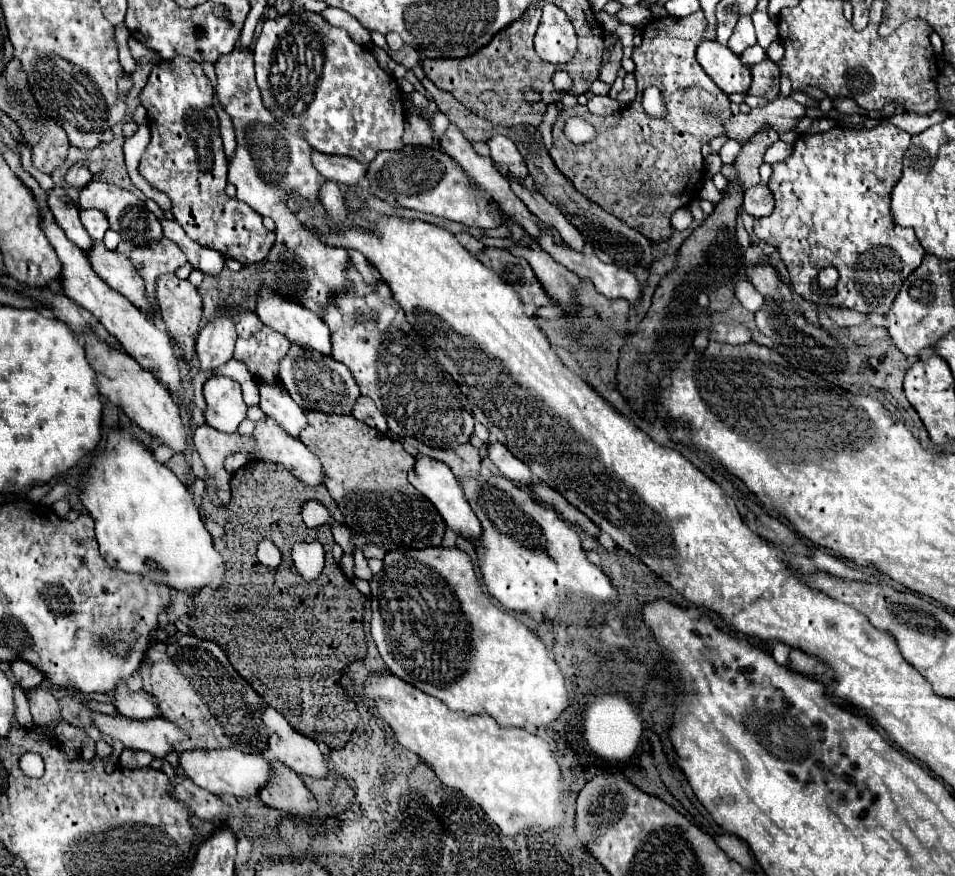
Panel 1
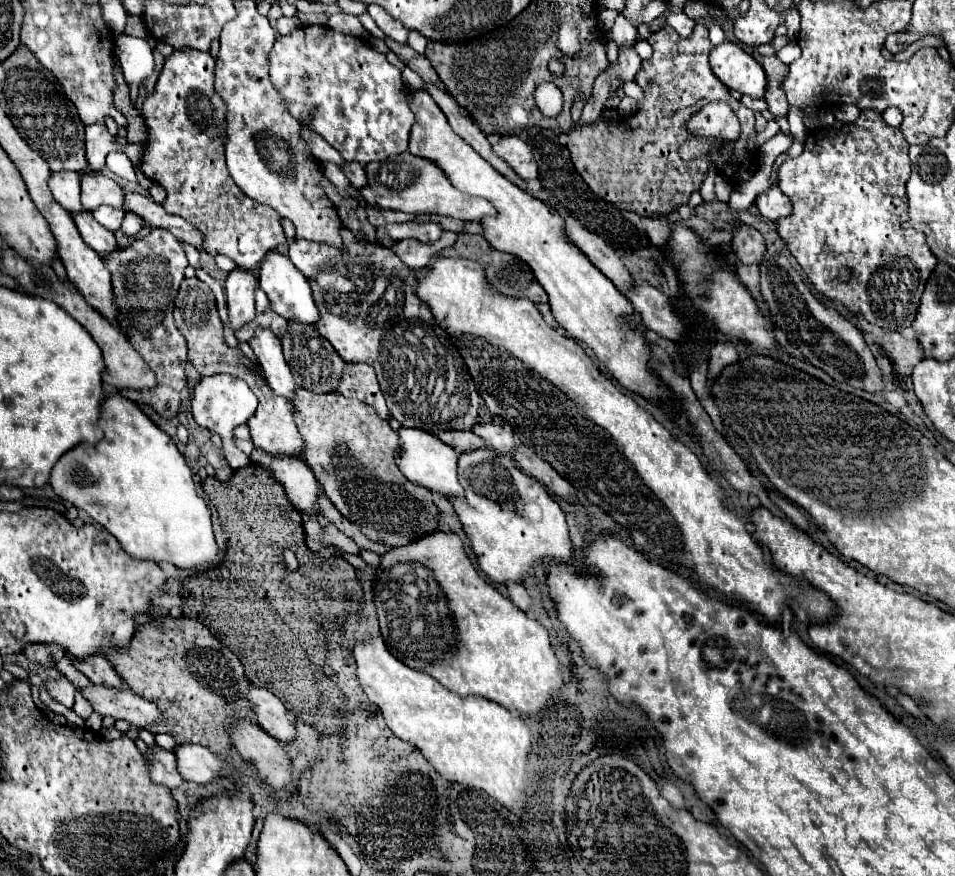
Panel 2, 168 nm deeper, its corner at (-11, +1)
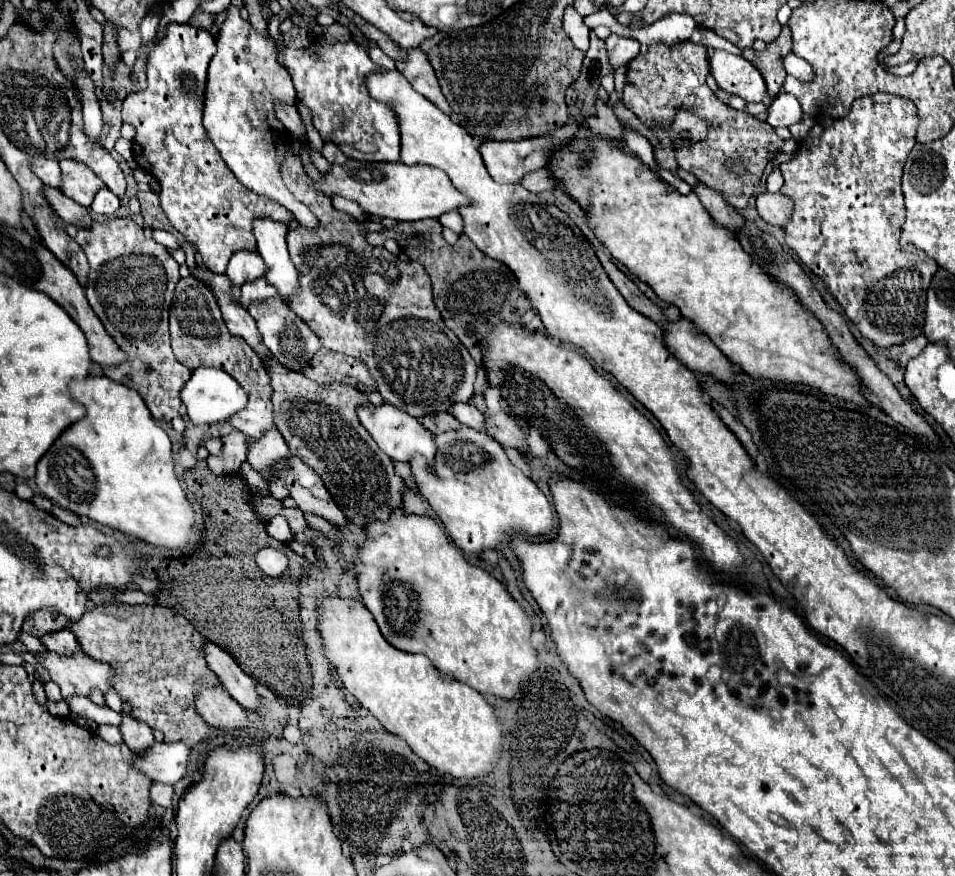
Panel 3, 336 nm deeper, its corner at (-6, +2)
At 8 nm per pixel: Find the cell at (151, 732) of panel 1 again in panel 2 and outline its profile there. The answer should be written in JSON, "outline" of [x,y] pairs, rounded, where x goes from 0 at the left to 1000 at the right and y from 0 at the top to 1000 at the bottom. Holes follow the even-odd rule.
{"outline":[[[92,783],[84,788],[105,817],[117,817],[119,822],[132,822],[142,833],[157,833],[170,822],[168,808],[138,788],[121,788],[111,783]]]}

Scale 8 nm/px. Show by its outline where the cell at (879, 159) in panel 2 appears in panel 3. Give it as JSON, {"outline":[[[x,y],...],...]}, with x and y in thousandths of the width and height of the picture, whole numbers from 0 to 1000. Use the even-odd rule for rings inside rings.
{"outline":[[[918,106],[918,108],[908,108],[902,113],[893,115],[891,127],[876,136],[870,145],[866,145],[860,154],[858,161],[851,156],[843,156],[837,163],[837,170],[832,172],[832,179],[826,186],[818,186],[818,200],[822,204],[820,213],[818,213],[818,223],[824,223],[830,229],[830,248],[822,259],[822,275],[824,280],[835,289],[835,293],[839,296],[839,300],[843,305],[847,305],[853,314],[858,314],[866,325],[868,332],[872,334],[872,339],[876,341],[876,346],[883,350],[883,355],[887,357],[887,362],[893,366],[893,371],[897,371],[897,376],[902,378],[904,385],[908,385],[910,389],[914,389],[918,396],[935,396],[935,394],[943,394],[950,387],[956,387],[960,382],[966,380],[966,369],[969,369],[969,344],[971,344],[971,330],[973,323],[979,314],[979,309],[983,307],[981,300],[977,300],[977,296],[973,296],[964,284],[956,282],[956,280],[941,280],[941,271],[943,271],[943,257],[948,255],[948,234],[946,234],[946,218],[943,218],[943,200],[946,200],[946,188],[948,182],[952,177],[952,172],[958,166],[958,152],[960,152],[960,143],[962,143],[962,131],[960,131],[960,122],[956,122],[956,118],[948,111],[935,111],[931,106]]]}

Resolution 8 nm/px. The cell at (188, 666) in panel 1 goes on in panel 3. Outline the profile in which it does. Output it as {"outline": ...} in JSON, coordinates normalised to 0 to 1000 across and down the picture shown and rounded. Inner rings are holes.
{"outline":[[[99,691],[89,697],[89,702],[76,711],[72,711],[72,720],[81,725],[81,734],[85,734],[85,743],[106,757],[114,757],[118,761],[118,784],[127,793],[129,800],[139,805],[137,816],[146,823],[152,823],[158,832],[166,832],[173,839],[173,846],[190,846],[198,853],[204,853],[208,846],[217,841],[219,828],[213,818],[206,816],[202,798],[206,791],[204,780],[229,782],[227,771],[217,761],[213,745],[213,725],[181,695],[169,691]]]}

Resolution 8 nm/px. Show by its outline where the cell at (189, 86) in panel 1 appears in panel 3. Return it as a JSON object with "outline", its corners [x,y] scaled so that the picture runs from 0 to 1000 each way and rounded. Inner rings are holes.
{"outline":[[[177,26],[173,40],[158,54],[154,72],[154,92],[156,99],[146,106],[135,106],[129,115],[129,138],[137,140],[143,147],[139,161],[139,179],[146,191],[158,197],[169,209],[169,236],[179,252],[179,257],[210,289],[213,300],[223,312],[236,312],[236,305],[246,287],[267,284],[265,271],[265,250],[271,245],[284,248],[294,255],[303,255],[305,243],[286,227],[277,227],[252,213],[246,200],[240,195],[236,184],[219,163],[215,147],[210,143],[213,129],[213,108],[217,95],[217,74],[225,63],[225,45],[219,35],[208,35],[196,26]]]}

